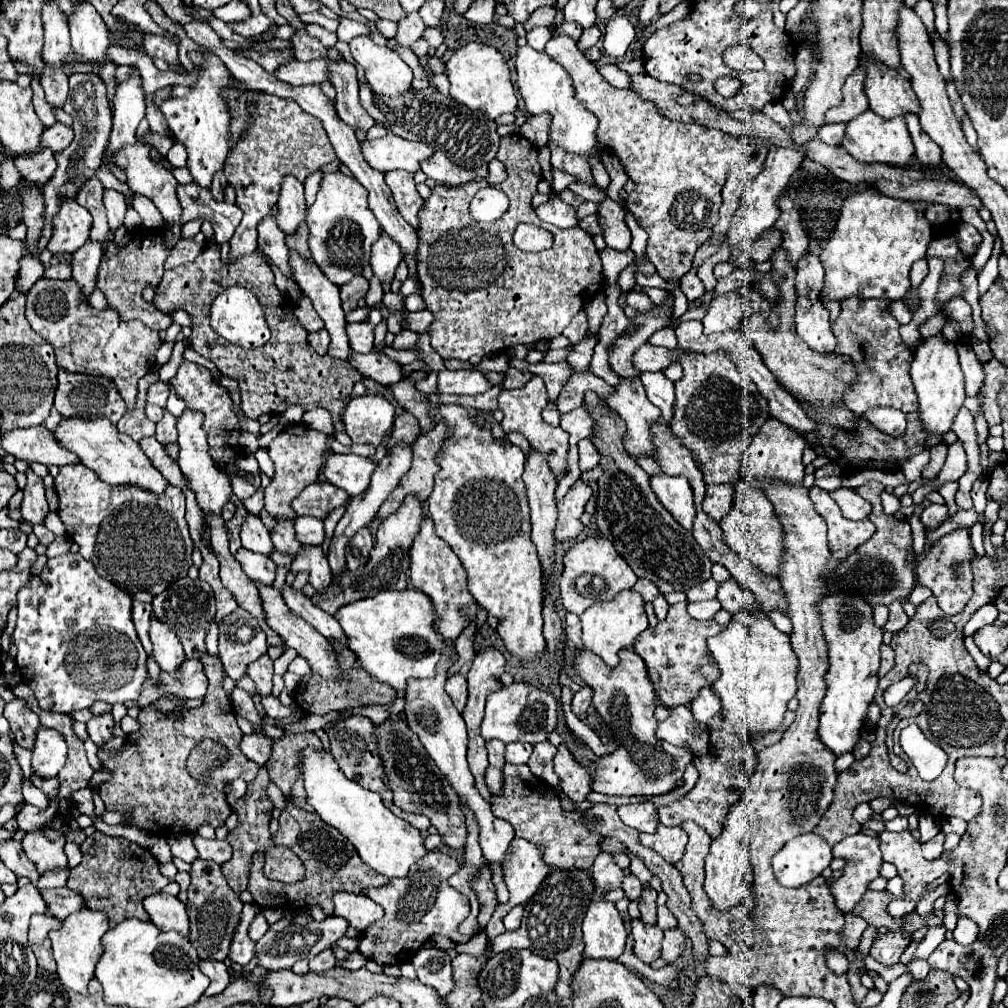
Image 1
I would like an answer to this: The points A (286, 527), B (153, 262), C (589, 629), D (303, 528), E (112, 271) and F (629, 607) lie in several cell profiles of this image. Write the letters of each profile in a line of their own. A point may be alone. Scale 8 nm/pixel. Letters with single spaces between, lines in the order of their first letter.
A
B E
C F
D

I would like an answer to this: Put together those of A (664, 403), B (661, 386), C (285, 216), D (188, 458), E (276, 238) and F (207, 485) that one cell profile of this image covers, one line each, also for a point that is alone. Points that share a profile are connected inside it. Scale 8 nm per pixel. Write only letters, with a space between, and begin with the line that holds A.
A B
C
D F
E

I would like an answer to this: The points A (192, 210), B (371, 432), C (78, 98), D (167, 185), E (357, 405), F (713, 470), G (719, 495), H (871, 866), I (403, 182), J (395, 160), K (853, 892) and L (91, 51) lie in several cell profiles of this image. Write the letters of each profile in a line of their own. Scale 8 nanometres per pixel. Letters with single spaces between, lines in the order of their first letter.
A
B E
C
D
F
G
H K
I
J
L

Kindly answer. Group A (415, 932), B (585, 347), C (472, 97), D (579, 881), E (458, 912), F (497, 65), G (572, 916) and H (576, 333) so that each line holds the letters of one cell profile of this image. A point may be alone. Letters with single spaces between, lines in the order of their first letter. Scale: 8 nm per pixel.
A E
B
C F
D G
H

